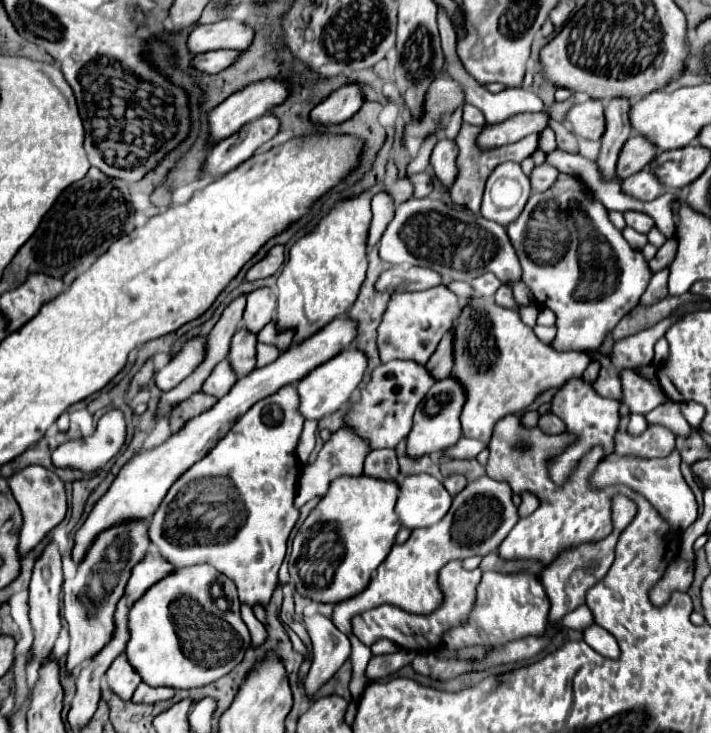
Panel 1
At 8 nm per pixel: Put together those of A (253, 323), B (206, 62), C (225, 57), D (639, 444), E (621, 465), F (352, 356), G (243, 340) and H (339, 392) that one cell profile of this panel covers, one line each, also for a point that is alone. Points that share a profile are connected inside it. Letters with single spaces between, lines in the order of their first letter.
A
B C
D
E
F H
G

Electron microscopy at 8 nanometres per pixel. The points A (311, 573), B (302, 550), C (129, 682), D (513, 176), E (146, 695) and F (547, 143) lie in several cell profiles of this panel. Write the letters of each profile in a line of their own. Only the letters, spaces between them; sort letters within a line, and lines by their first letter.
A B
C
D
E
F

